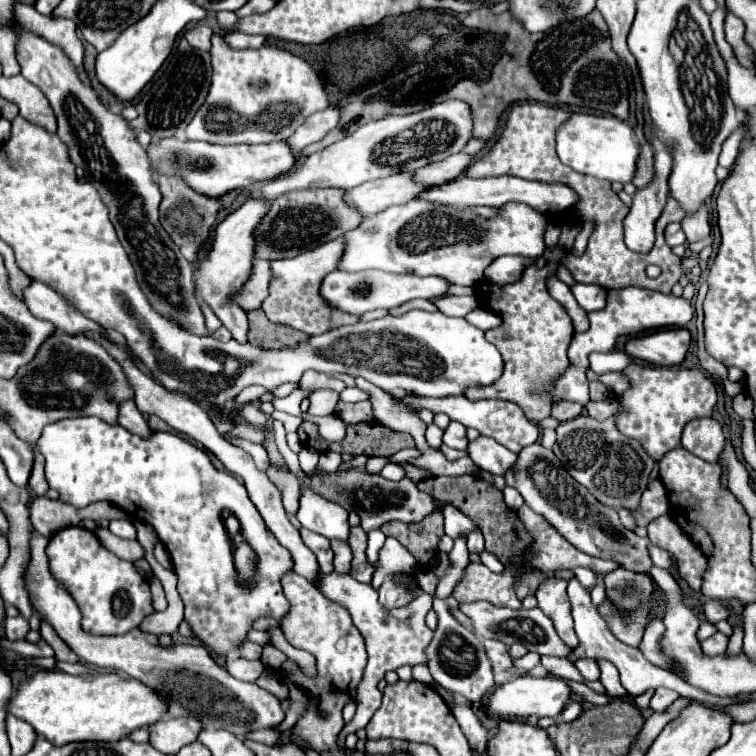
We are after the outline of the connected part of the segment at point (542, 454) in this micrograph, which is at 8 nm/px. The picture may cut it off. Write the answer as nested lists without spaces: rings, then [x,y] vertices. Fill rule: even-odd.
[[[532,443],[518,453],[518,463],[514,465],[514,479],[506,483],[524,497],[524,503],[538,515],[542,515],[566,541],[570,541],[578,551],[598,559],[610,559],[624,569],[648,573],[654,563],[648,551],[648,537],[638,537],[630,529],[622,527],[618,513],[612,507],[602,505],[588,489],[576,483],[556,455],[544,449],[540,443]]]

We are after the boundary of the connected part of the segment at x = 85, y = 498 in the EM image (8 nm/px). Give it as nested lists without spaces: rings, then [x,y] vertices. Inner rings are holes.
[[[78,417],[50,423],[44,427],[36,445],[46,459],[48,487],[60,493],[60,501],[74,507],[86,507],[94,501],[110,501],[126,511],[132,519],[146,521],[156,529],[160,541],[170,553],[174,573],[178,575],[178,593],[186,605],[184,617],[192,625],[196,639],[218,655],[226,655],[246,639],[246,633],[252,629],[252,619],[280,619],[288,611],[288,601],[280,587],[280,575],[292,569],[290,553],[274,539],[274,535],[270,535],[270,531],[266,531],[266,525],[250,501],[246,487],[234,475],[214,469],[202,449],[172,433],[154,433],[150,439],[140,439],[124,427],[108,425],[98,417]],[[226,513],[232,513],[240,521],[242,535],[256,553],[256,571],[252,577],[254,583],[250,587],[244,587],[238,581],[238,569],[234,567],[234,545],[224,527]]]

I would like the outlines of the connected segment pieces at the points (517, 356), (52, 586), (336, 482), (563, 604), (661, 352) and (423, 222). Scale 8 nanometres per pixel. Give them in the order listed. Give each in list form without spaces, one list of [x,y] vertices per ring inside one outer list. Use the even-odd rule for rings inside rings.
[[[546,261],[542,269],[536,265],[528,265],[522,271],[522,277],[516,283],[494,285],[480,283],[478,287],[478,303],[480,307],[496,313],[502,319],[502,325],[486,331],[486,339],[502,349],[504,371],[502,377],[486,387],[468,387],[466,399],[504,399],[516,403],[528,421],[538,423],[550,415],[550,399],[530,395],[530,387],[538,387],[538,383],[550,383],[550,379],[558,377],[568,367],[568,345],[572,341],[572,321],[566,309],[550,297],[546,289],[546,279],[554,275],[558,267],[554,261]]]
[[[30,529],[30,563],[26,567],[26,589],[30,595],[30,603],[32,607],[42,615],[42,619],[46,623],[50,623],[54,627],[54,631],[58,633],[60,639],[64,639],[68,643],[68,647],[74,649],[74,653],[88,665],[96,665],[96,667],[104,667],[104,669],[114,669],[114,671],[124,671],[126,675],[130,675],[132,679],[142,681],[144,685],[148,685],[150,689],[154,689],[168,705],[166,715],[170,717],[194,717],[198,721],[202,721],[204,727],[210,729],[226,729],[234,735],[244,735],[248,731],[256,731],[256,729],[270,729],[274,725],[278,725],[284,719],[284,711],[282,705],[278,701],[276,695],[268,693],[266,689],[260,689],[256,683],[246,683],[240,681],[236,677],[232,677],[228,673],[226,667],[218,665],[210,651],[204,645],[170,645],[170,647],[162,647],[158,641],[158,635],[150,635],[146,631],[142,631],[140,627],[124,633],[124,635],[112,635],[112,637],[96,637],[90,635],[82,629],[80,625],[80,611],[78,605],[74,603],[72,595],[66,591],[66,587],[50,573],[50,565],[48,565],[48,555],[46,555],[46,547],[48,547],[48,539],[44,539],[42,535],[38,535],[38,531]]]
[[[350,469],[346,473],[332,473],[332,475],[308,475],[314,491],[326,495],[328,499],[336,499],[346,509],[354,509],[360,515],[362,529],[368,533],[372,529],[380,529],[388,521],[420,521],[424,515],[434,511],[434,499],[428,493],[422,493],[414,483],[408,479],[388,481],[380,475],[368,475],[360,469]]]
[[[548,577],[536,591],[538,607],[552,619],[558,637],[570,647],[576,649],[578,637],[574,633],[574,621],[570,615],[570,601],[566,595],[566,581],[558,577]]]
[[[666,329],[630,339],[626,343],[626,353],[638,361],[674,367],[686,359],[690,347],[690,333],[686,329]]]
[[[410,201],[406,205],[388,207],[386,211],[364,219],[356,229],[344,233],[344,253],[338,261],[340,271],[366,271],[382,269],[388,273],[416,273],[416,275],[436,275],[444,277],[454,285],[476,285],[476,281],[486,279],[484,269],[500,255],[521,255],[534,258],[543,254],[544,215],[526,207],[524,203],[508,203],[500,207],[496,219],[478,219],[470,215],[468,209],[438,207],[432,203]]]

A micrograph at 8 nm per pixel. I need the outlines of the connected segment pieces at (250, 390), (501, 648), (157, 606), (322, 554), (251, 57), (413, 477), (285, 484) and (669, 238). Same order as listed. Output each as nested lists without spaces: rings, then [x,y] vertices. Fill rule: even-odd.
[[[246,387],[235,400],[238,405],[244,405],[246,403],[259,400],[266,392],[267,390],[264,387]]]
[[[486,639],[484,647],[486,647],[488,659],[492,661],[494,671],[506,671],[506,669],[512,667],[512,657],[508,655],[508,649],[506,649],[506,645],[502,641],[498,641],[498,639]]]
[[[152,577],[150,579],[149,585],[152,593],[153,607],[155,611],[166,609],[167,600],[161,582],[156,577]]]
[[[302,529],[300,535],[302,535],[302,541],[306,543],[306,547],[316,555],[318,565],[320,565],[320,571],[332,571],[332,569],[334,569],[334,567],[332,567],[332,557],[334,557],[334,553],[332,553],[332,549],[330,549],[330,541],[328,541],[326,537],[318,535],[318,533],[308,531],[308,529]]]
[[[214,35],[212,37],[212,49],[210,49],[210,55],[212,55],[212,67],[214,67],[214,75],[212,75],[212,85],[210,85],[210,93],[208,93],[208,99],[206,103],[198,109],[196,117],[190,121],[190,125],[186,127],[186,137],[188,139],[196,139],[196,141],[208,141],[208,143],[220,143],[220,145],[234,145],[234,143],[274,143],[274,141],[284,141],[288,139],[302,123],[308,115],[316,113],[316,111],[322,111],[328,107],[328,97],[324,93],[324,87],[322,87],[322,81],[318,79],[318,75],[314,73],[314,69],[310,63],[303,60],[303,58],[296,56],[284,49],[280,49],[274,46],[262,46],[258,49],[247,50],[235,50],[230,49],[224,41],[222,41],[222,35]]]
[[[400,463],[400,465],[404,469],[404,473],[406,473],[406,477],[410,481],[414,481],[414,483],[420,483],[422,479],[432,477],[432,473],[428,469],[424,469],[424,467],[416,467],[416,465],[410,465],[410,463]]]
[[[274,465],[270,467],[268,477],[282,491],[282,501],[284,501],[286,511],[294,515],[298,511],[298,479],[290,471],[276,469]]]
[[[670,223],[666,227],[666,243],[670,247],[676,247],[676,245],[684,245],[686,243],[686,237],[684,237],[684,233],[680,229],[680,223]]]

